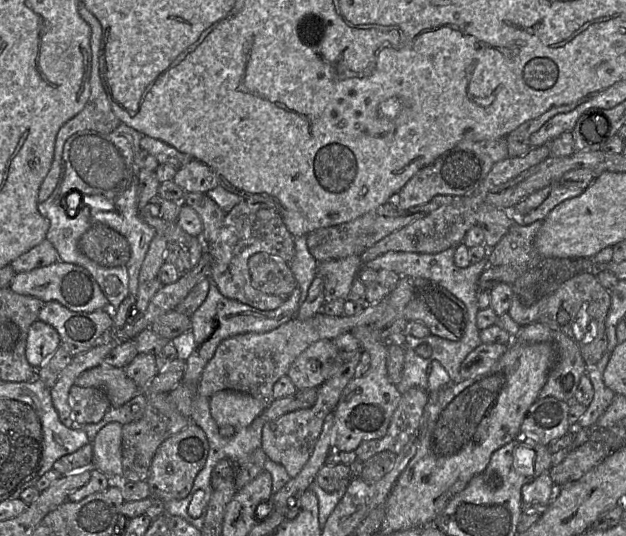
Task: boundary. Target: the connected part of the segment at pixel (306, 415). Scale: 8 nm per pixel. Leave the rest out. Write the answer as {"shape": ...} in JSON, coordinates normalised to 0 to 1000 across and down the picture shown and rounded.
{"shape":[[[570,659],[562,670],[551,674],[532,701],[508,722],[506,746],[498,759],[460,769],[439,784],[423,787],[419,800],[417,838],[428,856],[450,868],[465,892],[476,886],[494,858],[521,778],[532,771],[546,729],[570,700],[575,668],[577,659]]]}

